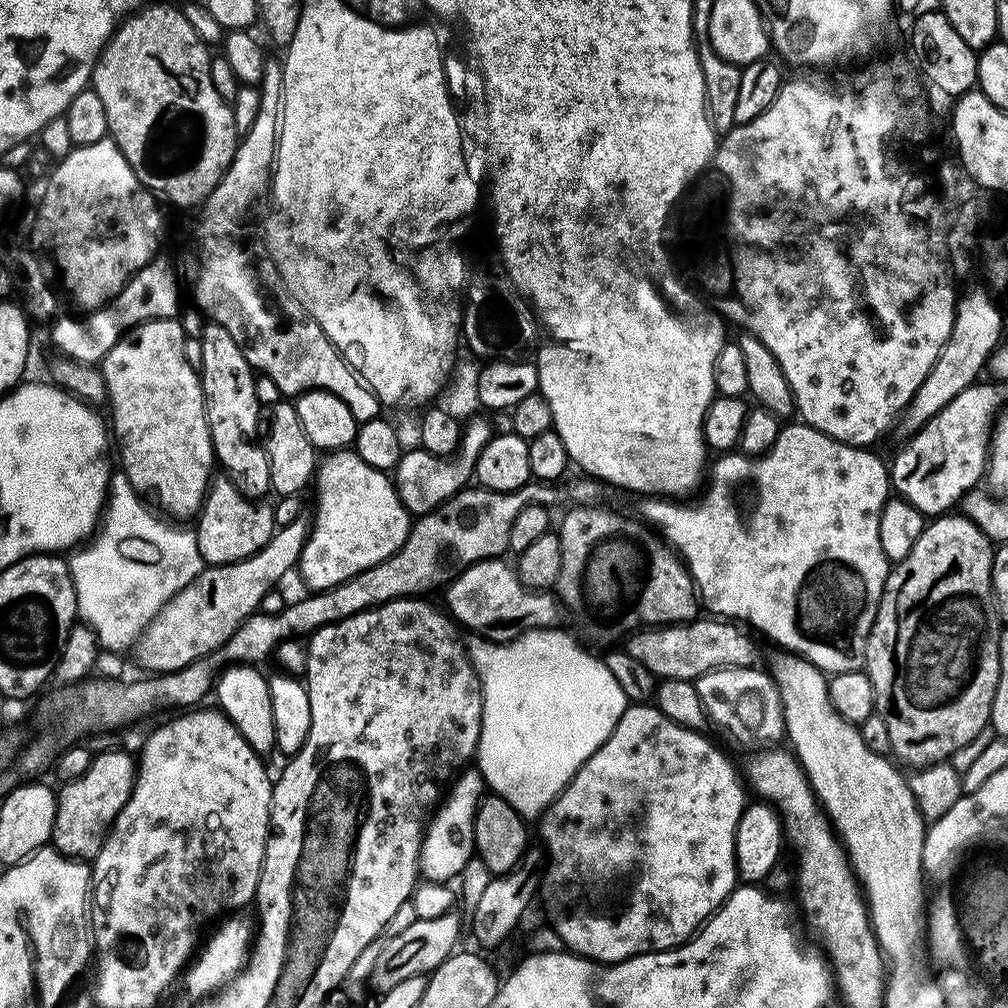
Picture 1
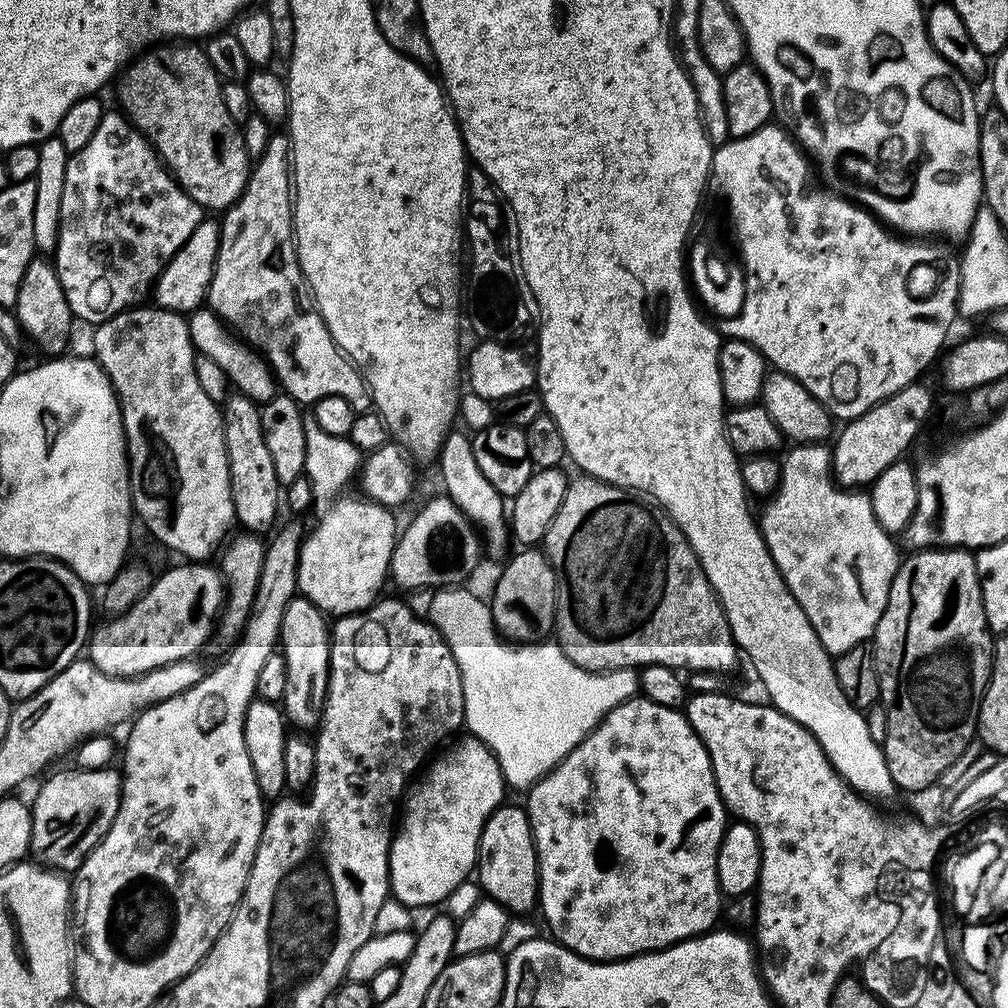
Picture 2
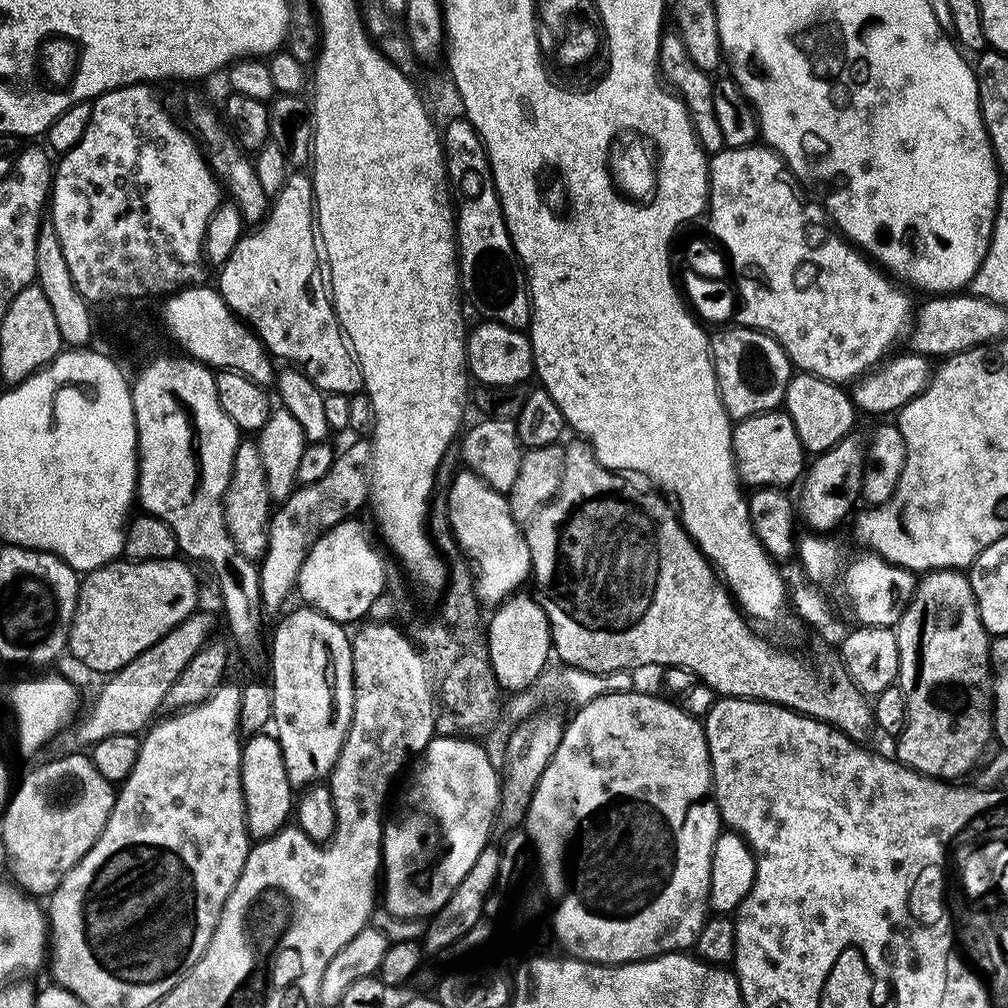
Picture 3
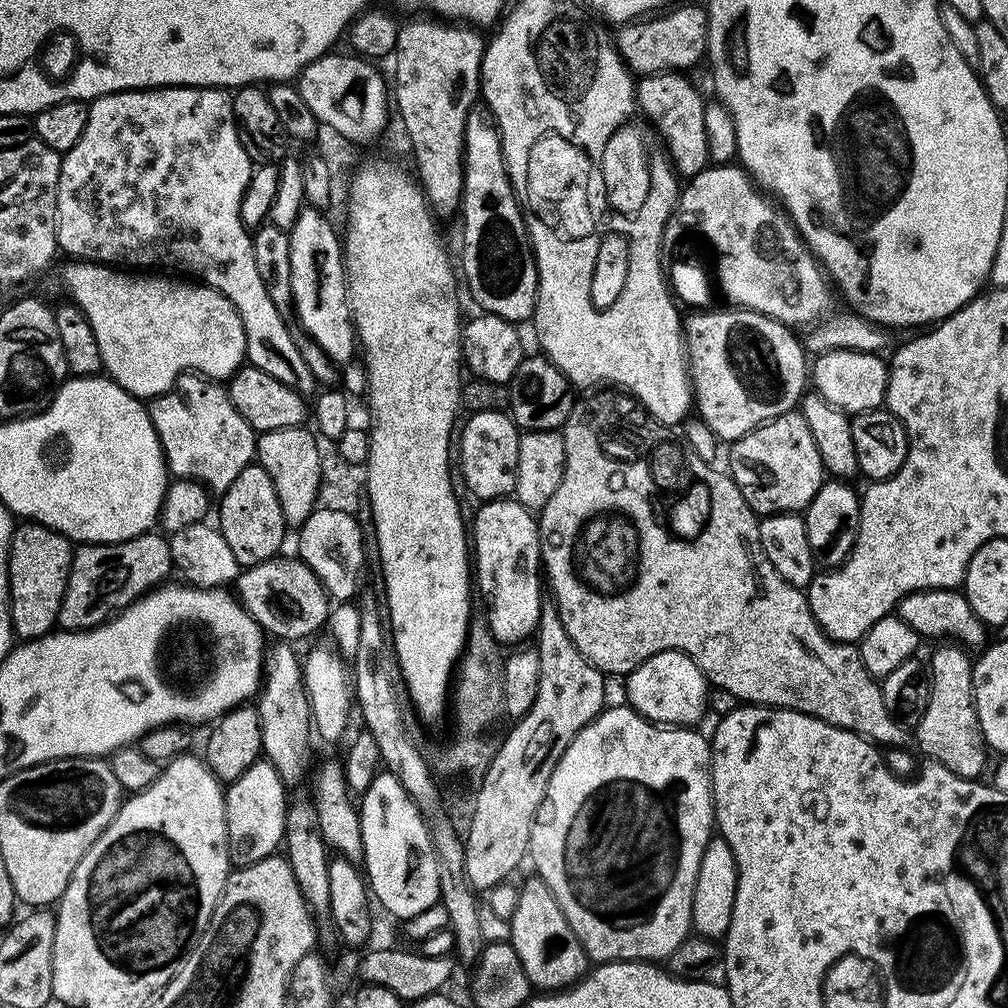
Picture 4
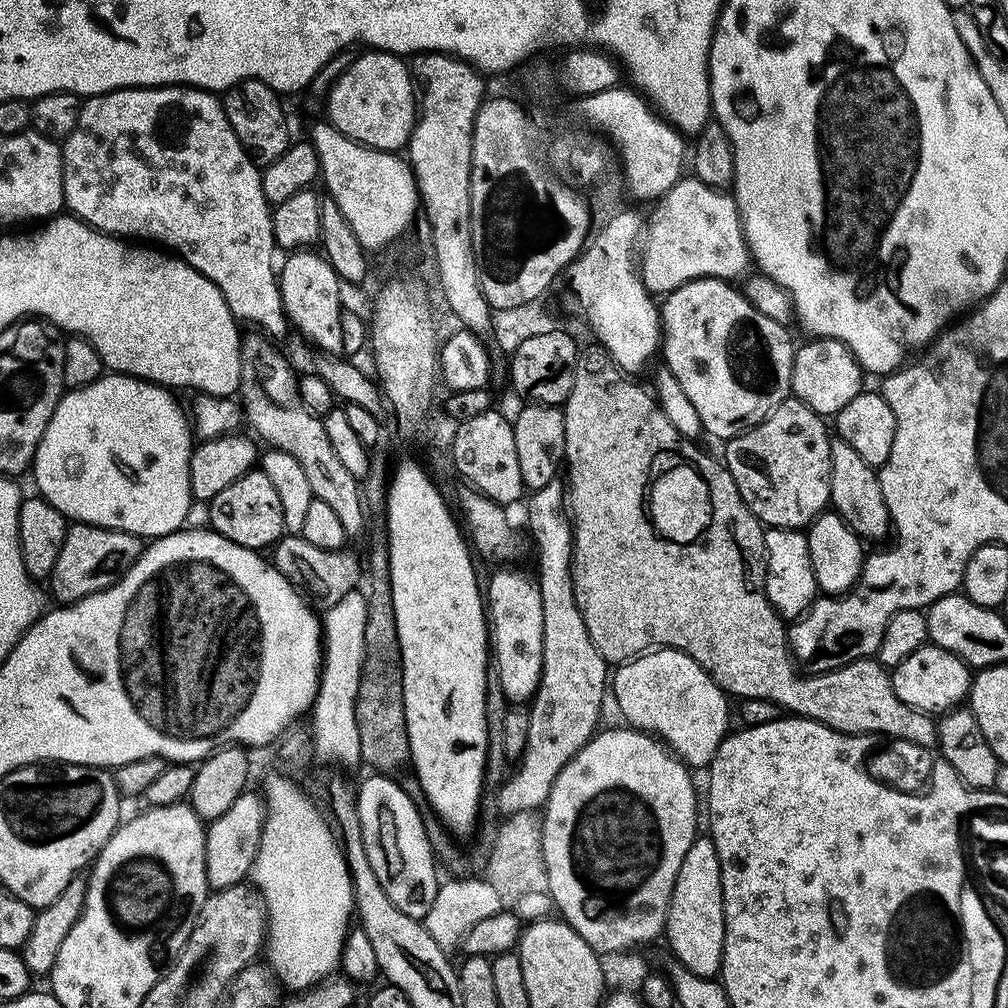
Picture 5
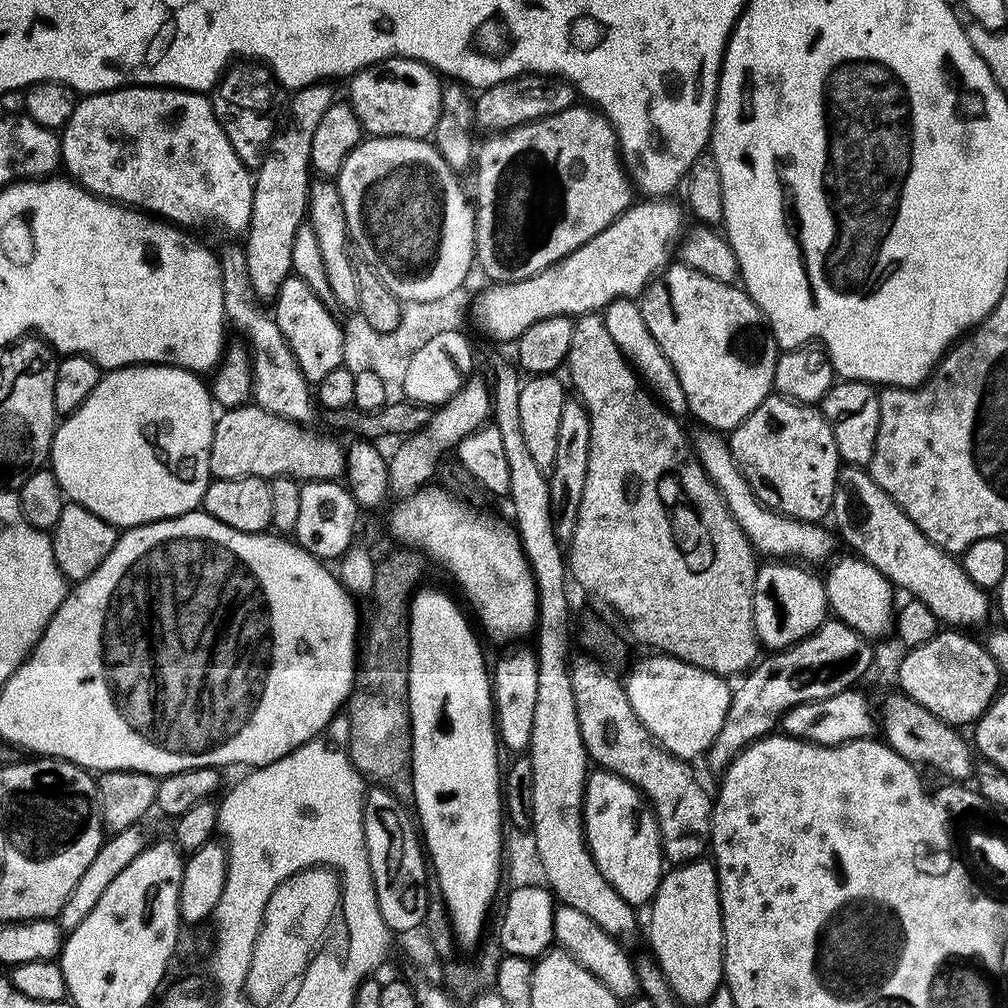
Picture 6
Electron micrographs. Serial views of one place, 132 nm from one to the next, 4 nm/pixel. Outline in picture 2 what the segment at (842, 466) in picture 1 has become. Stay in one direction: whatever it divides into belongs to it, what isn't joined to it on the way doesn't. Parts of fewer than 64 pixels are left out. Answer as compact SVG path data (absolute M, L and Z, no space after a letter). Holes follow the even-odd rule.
M823 443L796 444L792 446L792 449L788 452L788 457L783 457L782 460L780 484L775 492L772 493L767 503L765 503L769 504L765 506L764 513L759 513L758 523L760 525L760 532L764 536L764 541L768 543L770 554L782 574L790 594L794 594L798 606L802 606L802 610L806 614L810 626L818 634L822 646L829 654L839 654L851 648L859 648L865 642L871 641L875 637L876 627L886 610L886 602L890 598L890 586L894 582L896 571L900 568L902 556L901 553L896 553L896 544L892 541L895 539L880 525L878 518L874 518L871 495L867 491L849 490L836 483L832 475L832 454L827 447L824 447Z

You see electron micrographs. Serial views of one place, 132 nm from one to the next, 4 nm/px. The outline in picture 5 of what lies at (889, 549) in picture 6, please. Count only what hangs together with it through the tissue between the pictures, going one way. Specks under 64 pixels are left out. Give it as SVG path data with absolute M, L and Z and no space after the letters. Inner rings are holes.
M836 438L830 446L830 508L856 531L861 541L880 540L889 535L888 507L882 498L877 469L870 467L850 442Z

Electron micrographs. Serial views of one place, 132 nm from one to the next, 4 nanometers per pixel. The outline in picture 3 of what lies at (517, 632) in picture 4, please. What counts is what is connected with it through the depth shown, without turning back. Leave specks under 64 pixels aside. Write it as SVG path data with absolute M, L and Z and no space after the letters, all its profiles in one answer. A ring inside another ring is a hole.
M463 471L452 480L452 500L456 503L456 513L452 516L451 531L459 547L461 544L472 559L470 564L474 569L476 595L485 605L499 606L508 597L519 593L532 576L528 538L521 521L512 514L509 497L485 484L475 472Z

